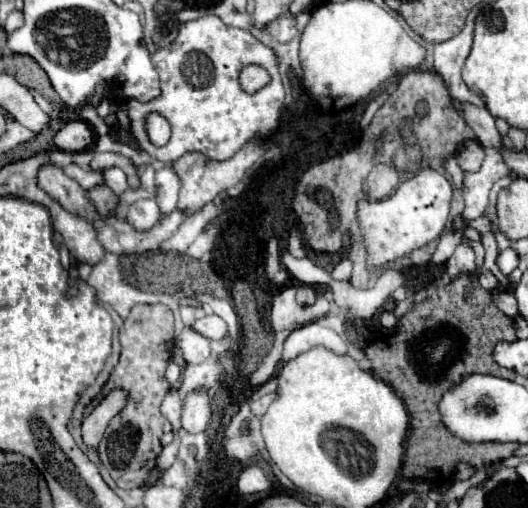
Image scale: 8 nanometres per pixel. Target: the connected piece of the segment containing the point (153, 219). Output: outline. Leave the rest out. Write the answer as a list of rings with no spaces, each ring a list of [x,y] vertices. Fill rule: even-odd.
[[[142,199],[130,205],[126,221],[136,229],[136,231],[148,231],[152,229],[160,219],[160,209],[154,199]]]

